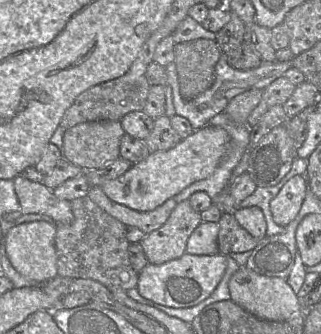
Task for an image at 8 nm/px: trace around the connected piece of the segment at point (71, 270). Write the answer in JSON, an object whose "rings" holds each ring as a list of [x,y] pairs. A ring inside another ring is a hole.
{"rings":[[[87,195],[72,200],[71,206],[72,221],[57,224],[55,248],[58,276],[92,279],[106,287],[119,287],[125,291],[137,287],[139,272],[132,268],[129,260],[127,227]]]}

